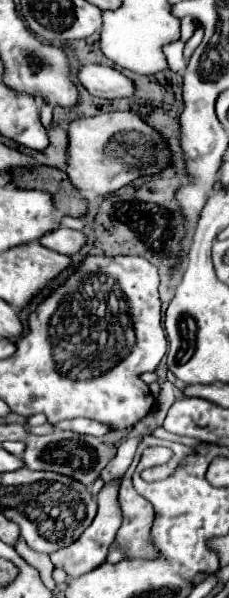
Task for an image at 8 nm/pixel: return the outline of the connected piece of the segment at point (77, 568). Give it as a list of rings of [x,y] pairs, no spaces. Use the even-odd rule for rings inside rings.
[[[118,479],[116,481],[110,481],[106,483],[96,501],[98,501],[98,515],[94,519],[94,523],[80,535],[80,539],[76,539],[76,543],[72,543],[70,547],[64,547],[64,549],[58,549],[50,555],[50,561],[56,565],[56,567],[62,567],[68,577],[78,577],[78,575],[84,575],[88,571],[92,571],[94,567],[98,567],[100,563],[104,563],[106,555],[108,555],[108,549],[110,545],[114,543],[114,537],[122,525],[122,509],[120,509],[120,503],[118,503],[118,489],[120,489],[120,483]]]

